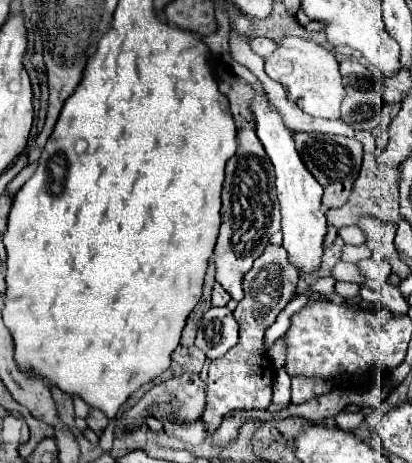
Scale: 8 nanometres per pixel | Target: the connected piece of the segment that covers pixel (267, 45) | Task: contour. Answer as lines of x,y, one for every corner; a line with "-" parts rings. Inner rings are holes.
255,37
251,40
250,46
256,54
263,58
272,54
277,48
277,44
266,37

